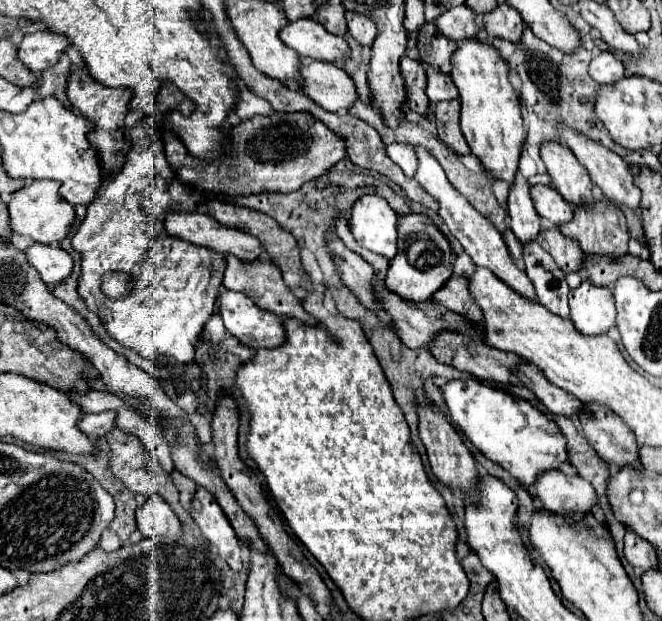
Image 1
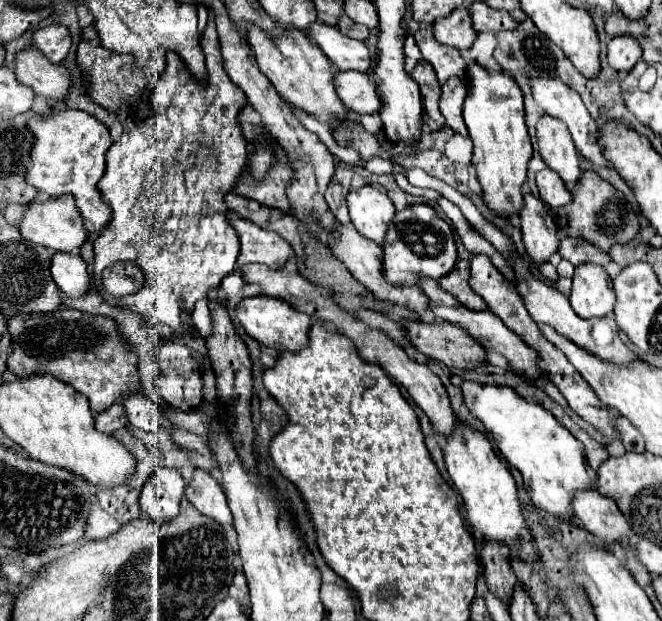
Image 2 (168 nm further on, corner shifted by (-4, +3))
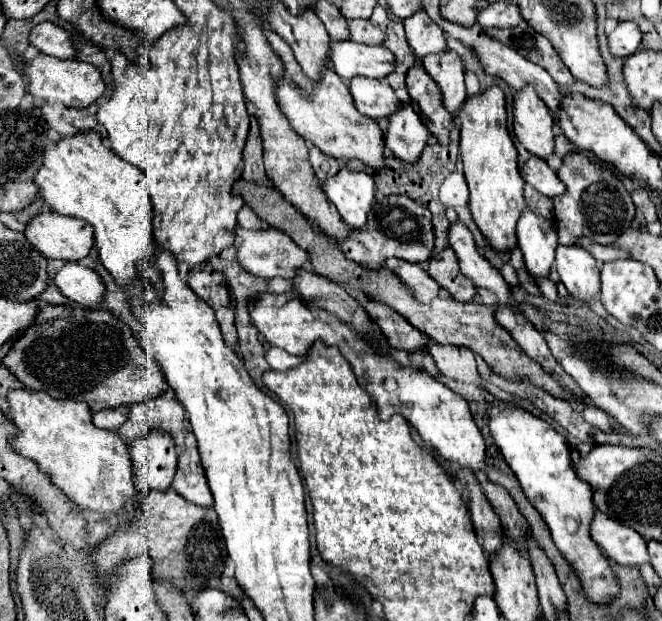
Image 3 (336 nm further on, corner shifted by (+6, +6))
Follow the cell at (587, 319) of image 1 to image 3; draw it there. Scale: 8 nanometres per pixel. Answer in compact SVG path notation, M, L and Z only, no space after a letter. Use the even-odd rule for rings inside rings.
M559 246L555 254L555 266L561 282L573 298L589 302L591 298L599 296L599 268L589 252L577 246Z

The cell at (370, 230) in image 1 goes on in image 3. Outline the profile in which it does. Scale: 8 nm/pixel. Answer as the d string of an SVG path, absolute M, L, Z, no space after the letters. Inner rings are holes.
M341 168L323 184L323 192L353 230L367 224L367 216L375 204L375 182L369 174Z

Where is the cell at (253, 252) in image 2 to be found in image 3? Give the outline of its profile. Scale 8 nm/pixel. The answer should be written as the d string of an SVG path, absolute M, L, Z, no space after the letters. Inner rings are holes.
M235 226L235 236L237 236L237 262L239 266L255 276L261 278L287 278L293 276L293 272L309 262L309 254L301 250L289 236L285 236L281 230L275 228L265 228L265 230L247 230L243 226Z

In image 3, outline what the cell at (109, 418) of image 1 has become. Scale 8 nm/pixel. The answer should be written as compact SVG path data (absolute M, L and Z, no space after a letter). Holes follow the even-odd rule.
M119 406L119 408L109 408L109 410L95 412L93 414L93 424L97 428L105 428L105 430L115 432L127 420L127 412L129 412L127 406Z

